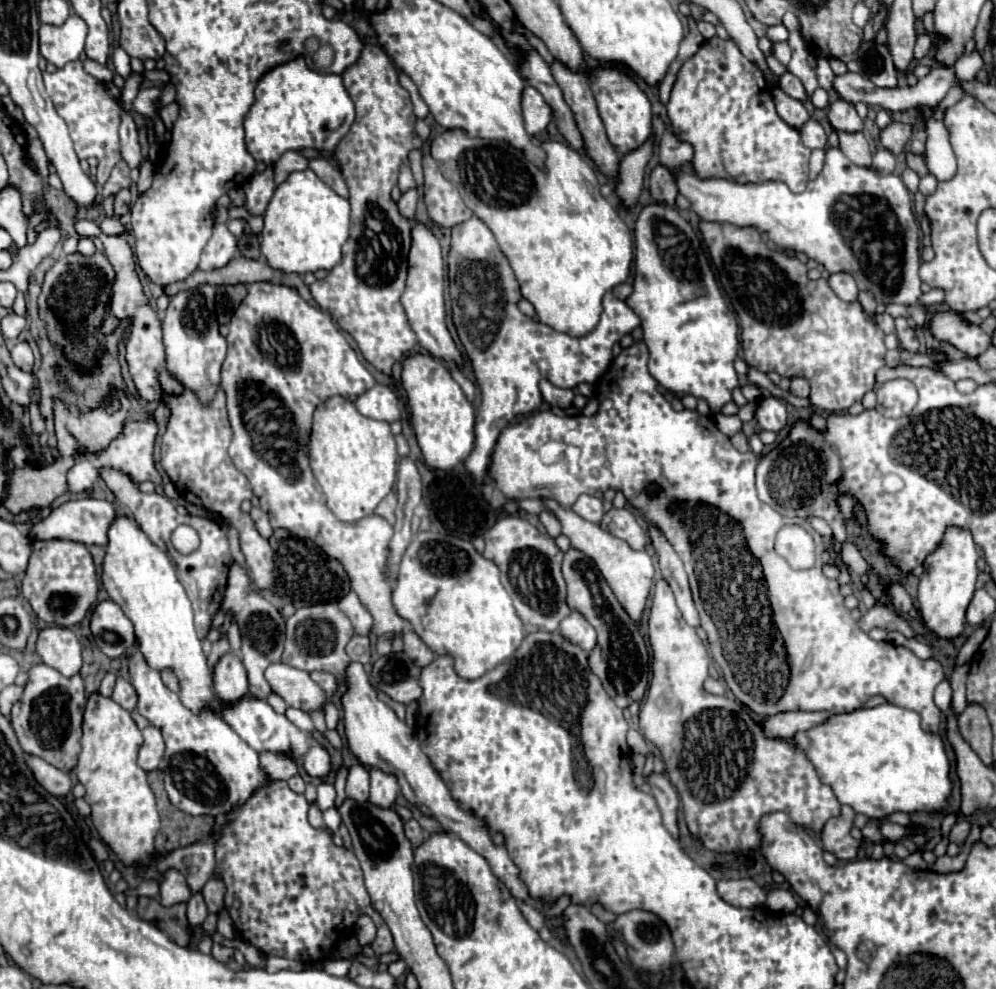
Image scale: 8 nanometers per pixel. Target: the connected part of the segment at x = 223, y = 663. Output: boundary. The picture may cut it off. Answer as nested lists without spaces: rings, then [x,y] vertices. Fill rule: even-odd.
[[[226,654],[214,668],[214,694],[224,706],[236,704],[240,698],[248,696],[248,676],[246,670],[234,654]]]

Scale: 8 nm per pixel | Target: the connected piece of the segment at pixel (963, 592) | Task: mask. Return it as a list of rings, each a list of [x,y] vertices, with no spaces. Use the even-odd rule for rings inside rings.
[[[948,526],[942,542],[924,560],[924,574],[918,586],[918,608],[924,624],[940,638],[956,638],[966,626],[966,608],[976,590],[978,550],[972,534],[966,528]]]

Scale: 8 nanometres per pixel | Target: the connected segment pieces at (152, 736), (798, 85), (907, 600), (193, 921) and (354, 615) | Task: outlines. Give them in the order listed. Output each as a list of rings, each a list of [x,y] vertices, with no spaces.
[[[148,726],[142,730],[144,736],[144,744],[138,752],[138,766],[146,772],[152,772],[158,768],[160,760],[162,760],[162,752],[164,752],[164,740],[158,728]]]
[[[784,72],[784,74],[778,78],[778,86],[780,86],[788,96],[792,96],[792,98],[796,98],[796,100],[808,100],[802,82],[800,82],[792,72]]]
[[[892,584],[888,588],[888,594],[890,594],[890,602],[894,610],[900,614],[908,614],[908,610],[912,608],[912,598],[908,596],[908,592],[900,584]]]
[[[196,892],[192,894],[192,898],[188,900],[188,922],[192,928],[200,926],[208,916],[208,908],[206,908],[206,902],[204,902],[204,896],[202,892]]]
[[[348,592],[340,600],[340,610],[350,618],[356,634],[368,636],[372,632],[372,614],[368,612],[368,608],[360,602],[360,598],[354,592]]]

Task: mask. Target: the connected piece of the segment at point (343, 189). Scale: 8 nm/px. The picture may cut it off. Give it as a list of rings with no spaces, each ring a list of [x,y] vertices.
[[[314,158],[314,160],[310,160],[310,168],[312,168],[312,170],[316,172],[316,176],[322,178],[322,182],[328,184],[338,196],[348,198],[348,186],[346,186],[342,174],[340,174],[328,160],[324,160],[324,158]]]

